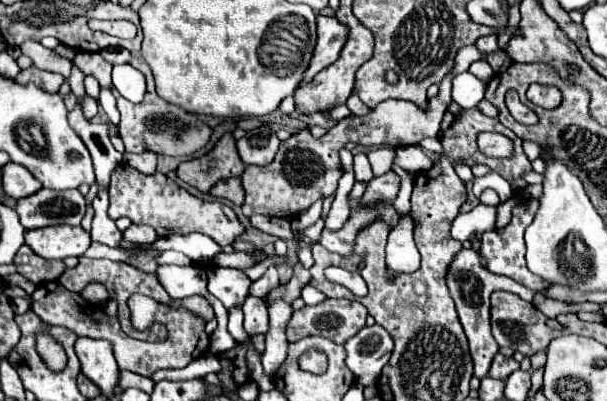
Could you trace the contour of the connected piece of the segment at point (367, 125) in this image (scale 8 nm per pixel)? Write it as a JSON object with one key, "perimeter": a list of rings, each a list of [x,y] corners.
{"perimeter":[[[469,45],[469,47],[463,47],[457,51],[457,57],[455,57],[455,65],[453,69],[449,71],[449,77],[445,77],[439,85],[439,95],[431,97],[427,101],[427,109],[421,109],[419,105],[415,105],[413,101],[403,101],[403,99],[389,99],[389,101],[383,101],[381,105],[377,105],[369,115],[365,117],[357,117],[357,115],[349,115],[349,117],[343,117],[337,121],[337,125],[333,129],[329,129],[321,139],[315,139],[309,129],[303,129],[299,133],[295,133],[291,139],[283,141],[273,163],[265,165],[265,167],[255,167],[255,165],[249,165],[245,167],[245,173],[241,175],[241,181],[243,181],[243,187],[245,187],[245,203],[243,203],[243,213],[247,217],[251,217],[253,213],[261,213],[261,215],[271,215],[271,213],[277,213],[277,211],[289,211],[289,213],[299,213],[303,209],[309,209],[315,201],[323,201],[327,197],[333,197],[335,191],[337,191],[337,181],[341,179],[343,171],[341,171],[341,163],[339,163],[339,149],[345,147],[345,143],[349,141],[373,141],[373,145],[393,145],[393,147],[405,147],[405,145],[419,145],[423,139],[427,137],[437,137],[437,131],[439,131],[439,123],[443,119],[443,113],[445,109],[449,107],[449,103],[453,101],[451,99],[451,89],[453,89],[453,79],[461,73],[461,71],[467,71],[469,65],[477,59],[483,59],[483,55],[477,51],[475,45]]]}

